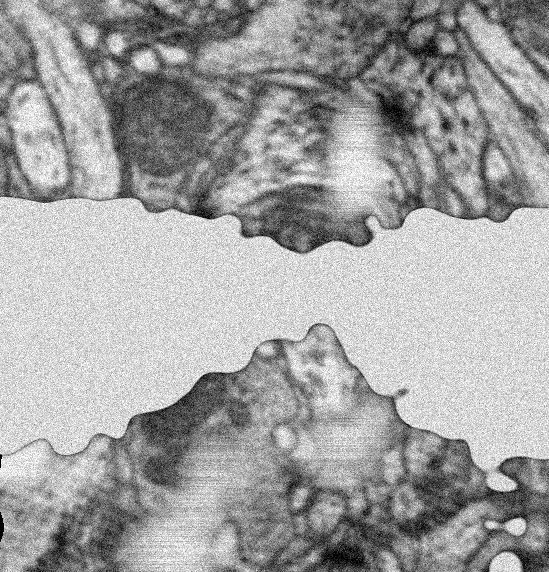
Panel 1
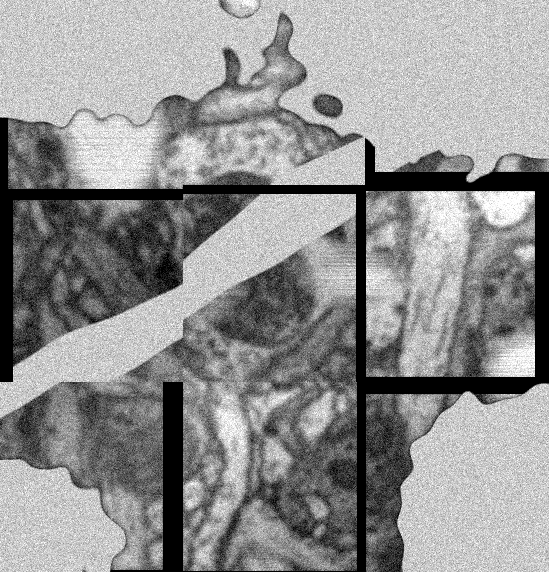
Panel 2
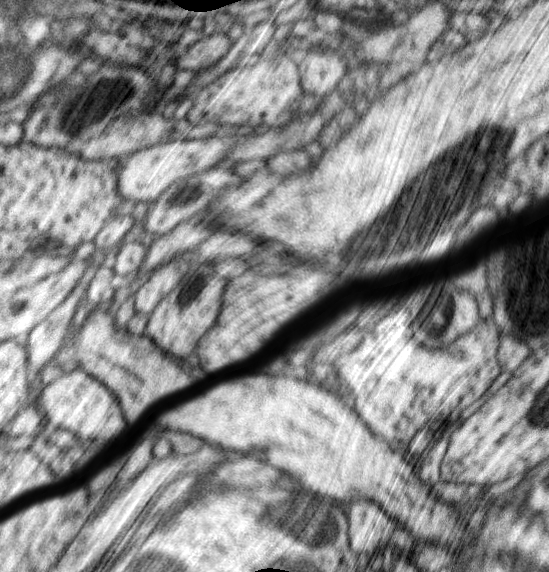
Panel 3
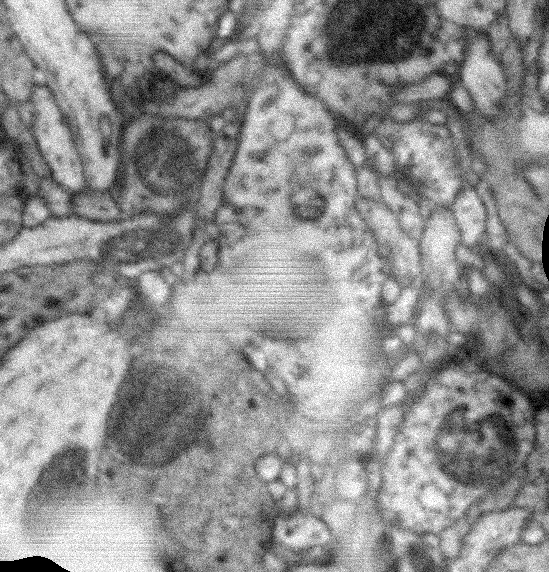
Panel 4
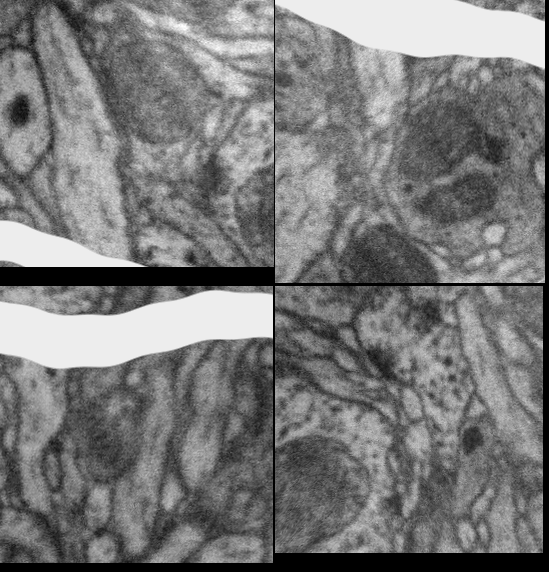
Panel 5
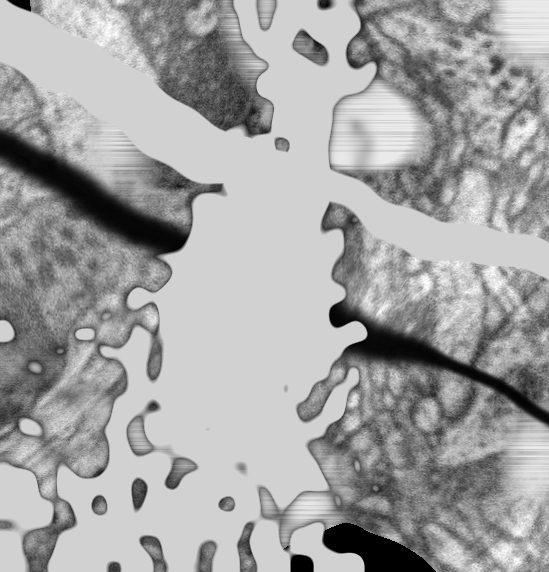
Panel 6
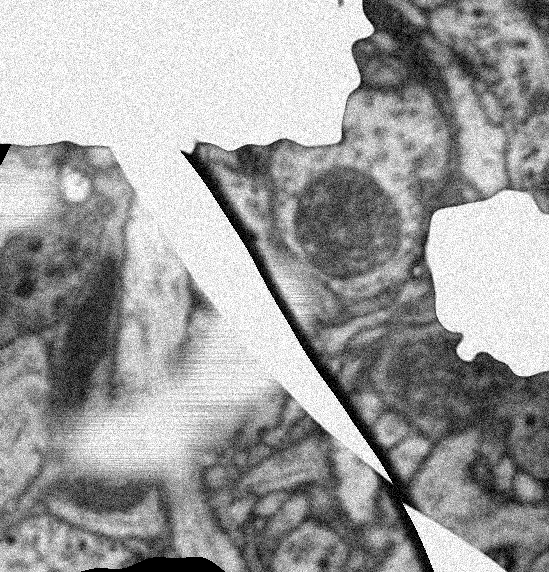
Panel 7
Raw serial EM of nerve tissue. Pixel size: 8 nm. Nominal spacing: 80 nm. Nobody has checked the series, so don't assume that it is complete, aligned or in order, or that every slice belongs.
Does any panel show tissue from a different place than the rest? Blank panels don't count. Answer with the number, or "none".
3

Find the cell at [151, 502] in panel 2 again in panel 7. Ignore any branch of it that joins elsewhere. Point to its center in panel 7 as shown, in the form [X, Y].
[406, 457]

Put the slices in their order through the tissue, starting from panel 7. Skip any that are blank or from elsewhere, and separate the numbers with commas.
7, 2, 5, 1, 6, 4

